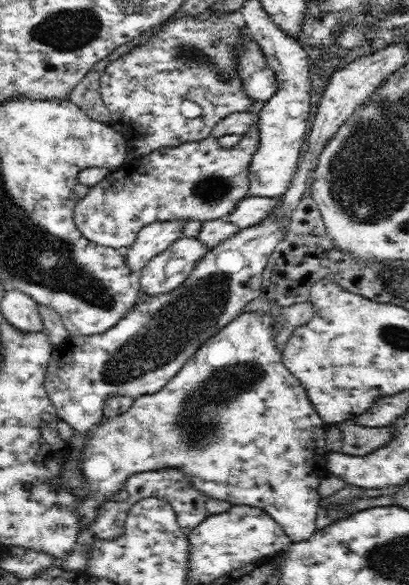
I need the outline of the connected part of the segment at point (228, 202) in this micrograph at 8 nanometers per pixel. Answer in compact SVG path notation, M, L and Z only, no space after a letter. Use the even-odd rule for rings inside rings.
M253 123L233 148L221 148L213 135L206 139L183 143L175 147L160 148L151 154L125 160L118 170L110 173L91 187L85 197L78 200L74 222L85 238L104 247L125 251L135 242L138 232L149 224L166 221L224 220L235 210L237 203L249 196L249 168L259 146L259 129Z

